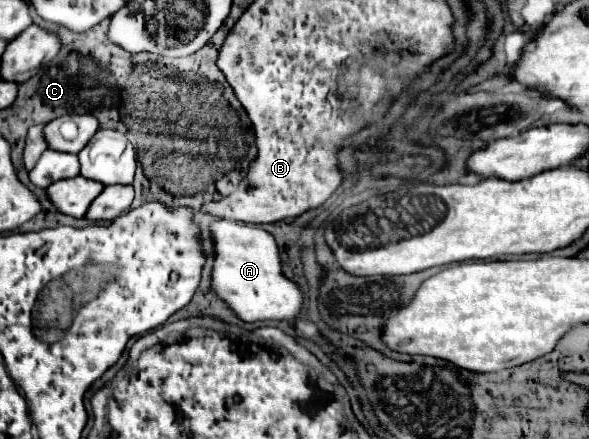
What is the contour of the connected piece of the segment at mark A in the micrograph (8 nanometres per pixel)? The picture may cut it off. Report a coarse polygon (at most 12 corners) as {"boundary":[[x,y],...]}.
{"boundary":[[216,220],[212,292],[246,324],[294,320],[300,288],[254,224]]}

